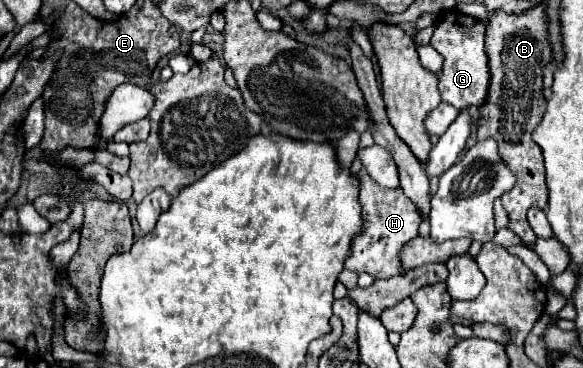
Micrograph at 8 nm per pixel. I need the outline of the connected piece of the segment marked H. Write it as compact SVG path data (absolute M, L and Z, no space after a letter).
M368 174L360 178L360 204L362 204L362 230L360 242L350 242L350 256L344 260L344 268L354 272L370 272L378 278L388 278L402 274L398 262L398 250L412 238L418 236L418 226L422 222L420 212L404 196L402 188L382 188Z

